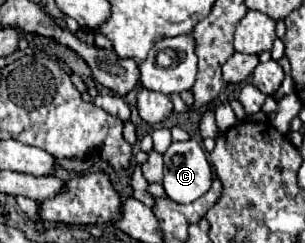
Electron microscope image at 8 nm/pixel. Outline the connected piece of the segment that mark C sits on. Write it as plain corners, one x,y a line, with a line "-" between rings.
195,140
173,142
163,154
163,160
163,186
171,200
191,204
211,188
213,172
205,150

